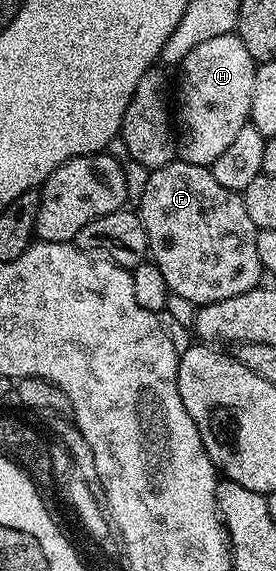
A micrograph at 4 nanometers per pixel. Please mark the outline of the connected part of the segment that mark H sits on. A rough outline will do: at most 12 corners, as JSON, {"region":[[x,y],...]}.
{"region":[[233,32],[179,65],[180,159],[212,166],[249,123],[257,65]]}

